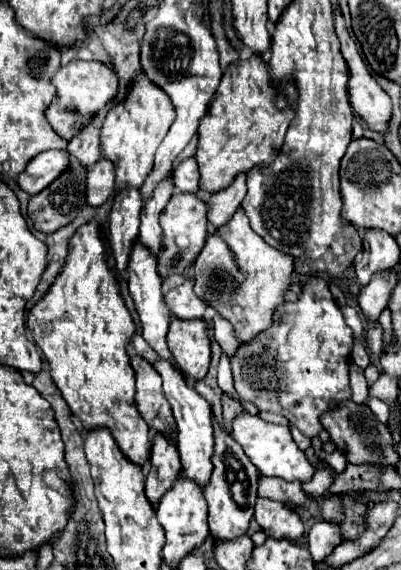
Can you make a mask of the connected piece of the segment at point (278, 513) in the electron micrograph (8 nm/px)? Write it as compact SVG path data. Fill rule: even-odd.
M258 498L254 508L254 520L270 538L300 540L304 536L304 524L298 514L276 500Z

